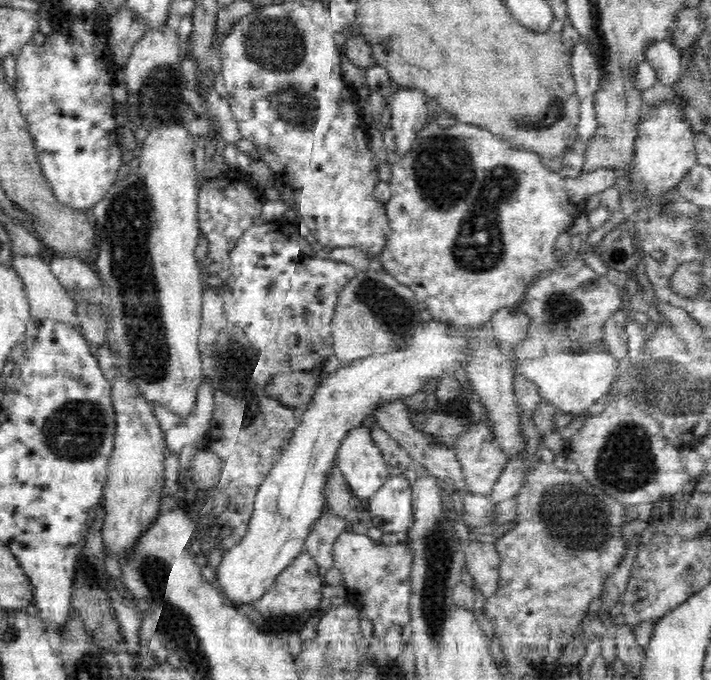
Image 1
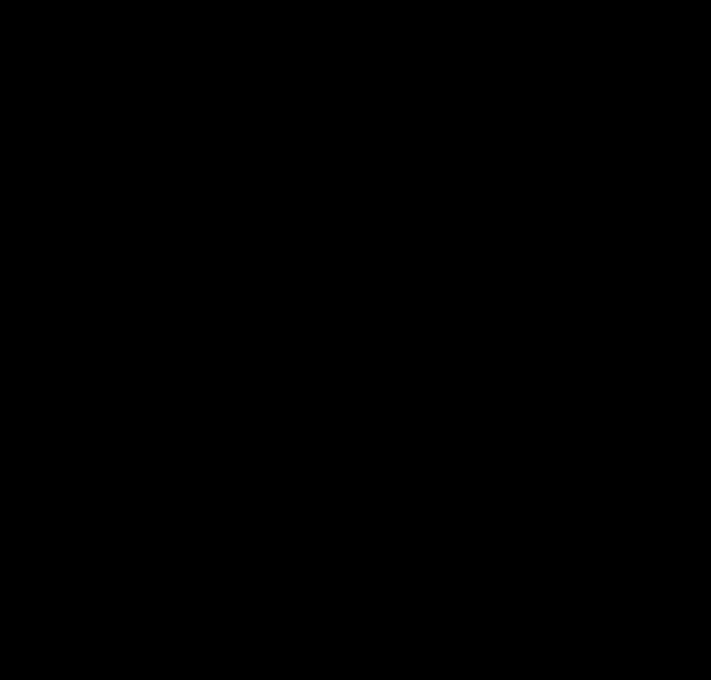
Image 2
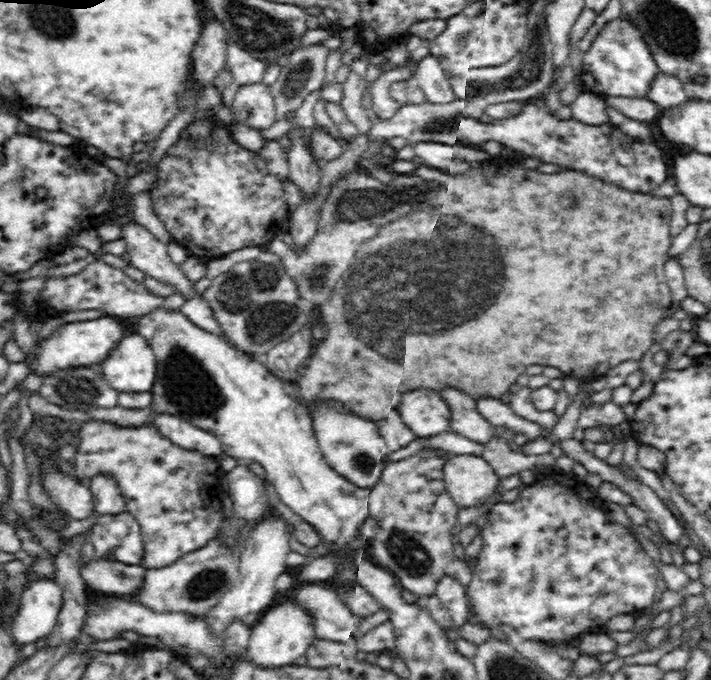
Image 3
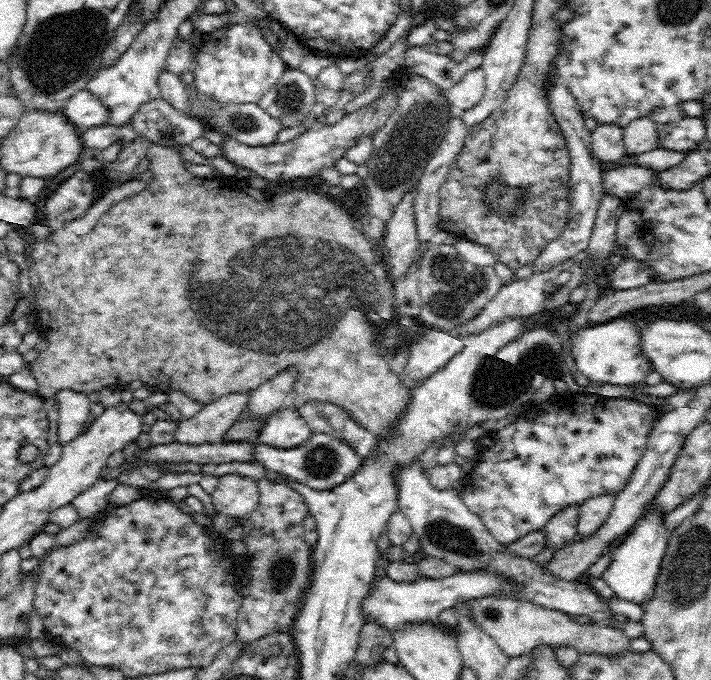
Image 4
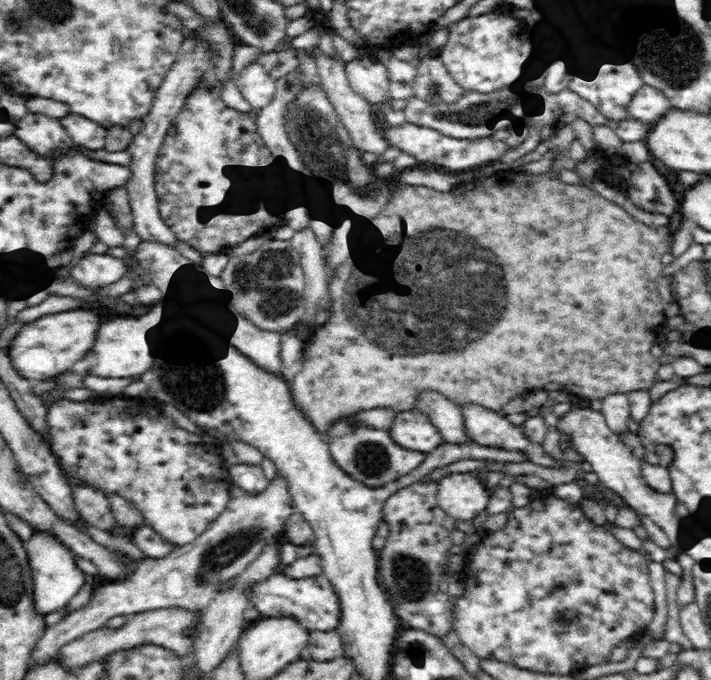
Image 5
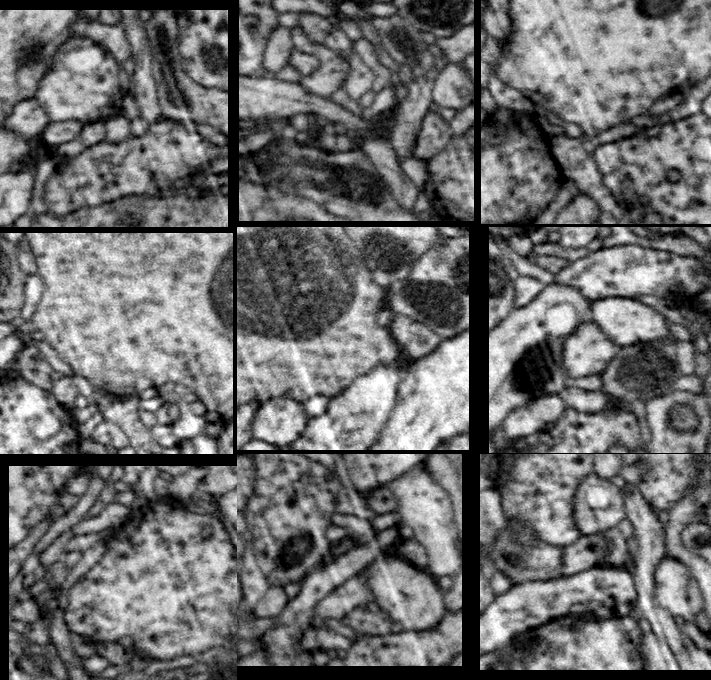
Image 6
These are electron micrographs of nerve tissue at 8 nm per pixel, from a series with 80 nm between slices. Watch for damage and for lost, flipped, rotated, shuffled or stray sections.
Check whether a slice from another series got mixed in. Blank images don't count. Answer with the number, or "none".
1

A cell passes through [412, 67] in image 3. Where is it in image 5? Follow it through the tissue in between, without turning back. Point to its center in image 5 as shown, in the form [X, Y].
[370, 79]

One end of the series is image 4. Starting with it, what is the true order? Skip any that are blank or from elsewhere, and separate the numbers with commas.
4, 5, 3, 6

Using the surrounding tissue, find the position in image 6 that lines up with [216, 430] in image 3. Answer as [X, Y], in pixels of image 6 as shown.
[506, 414]

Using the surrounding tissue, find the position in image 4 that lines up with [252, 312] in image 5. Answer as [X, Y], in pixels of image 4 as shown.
[474, 316]

